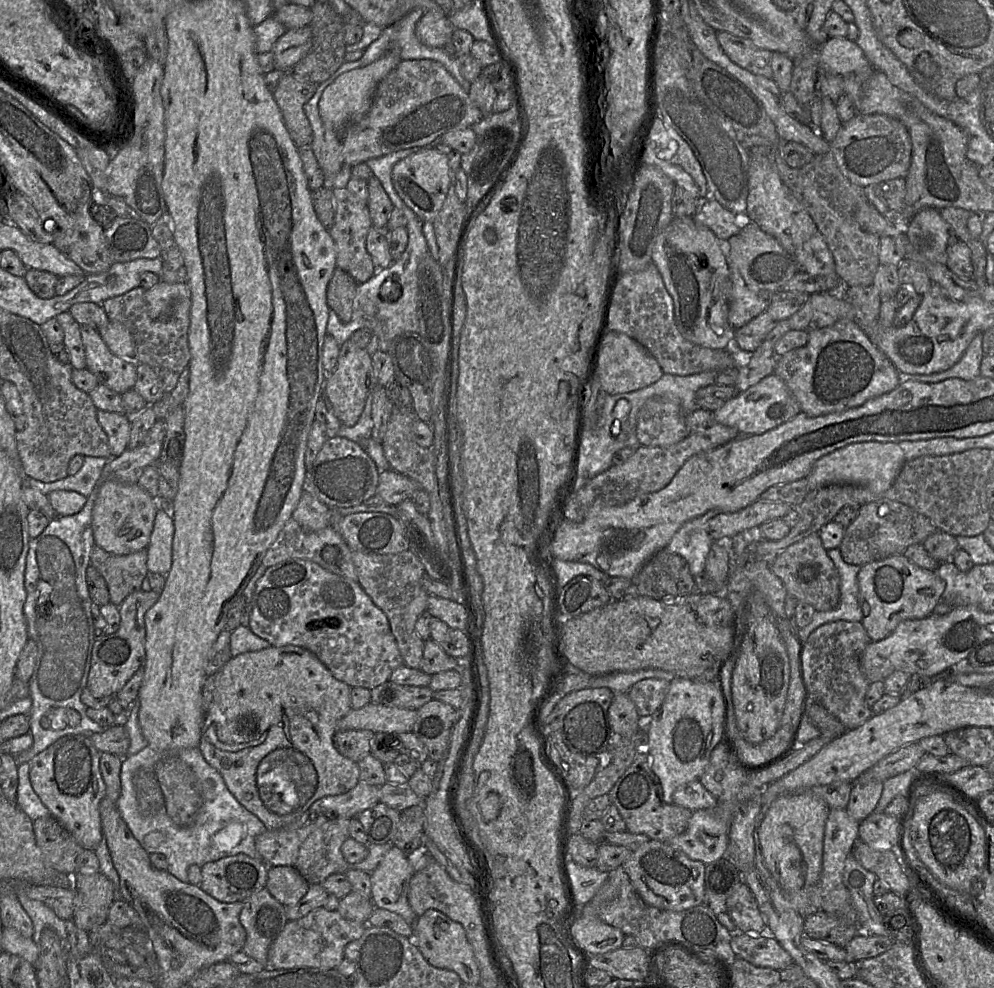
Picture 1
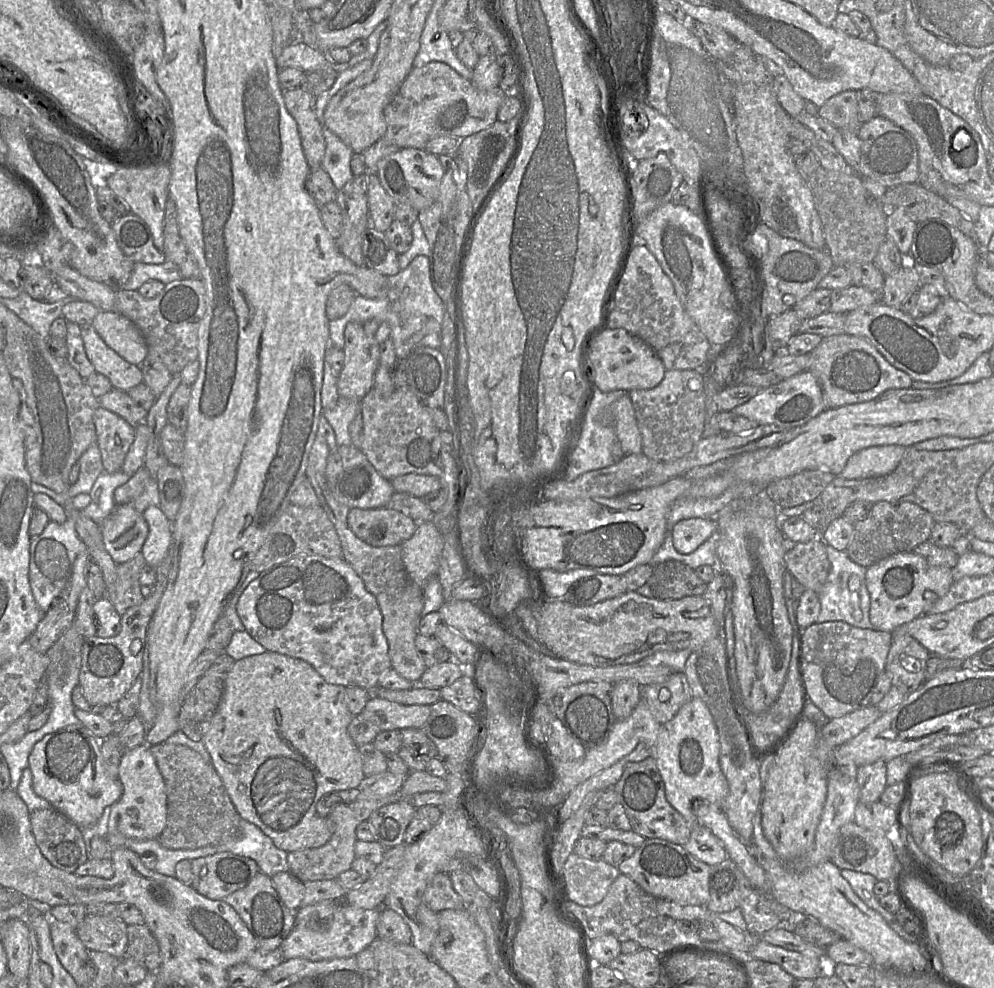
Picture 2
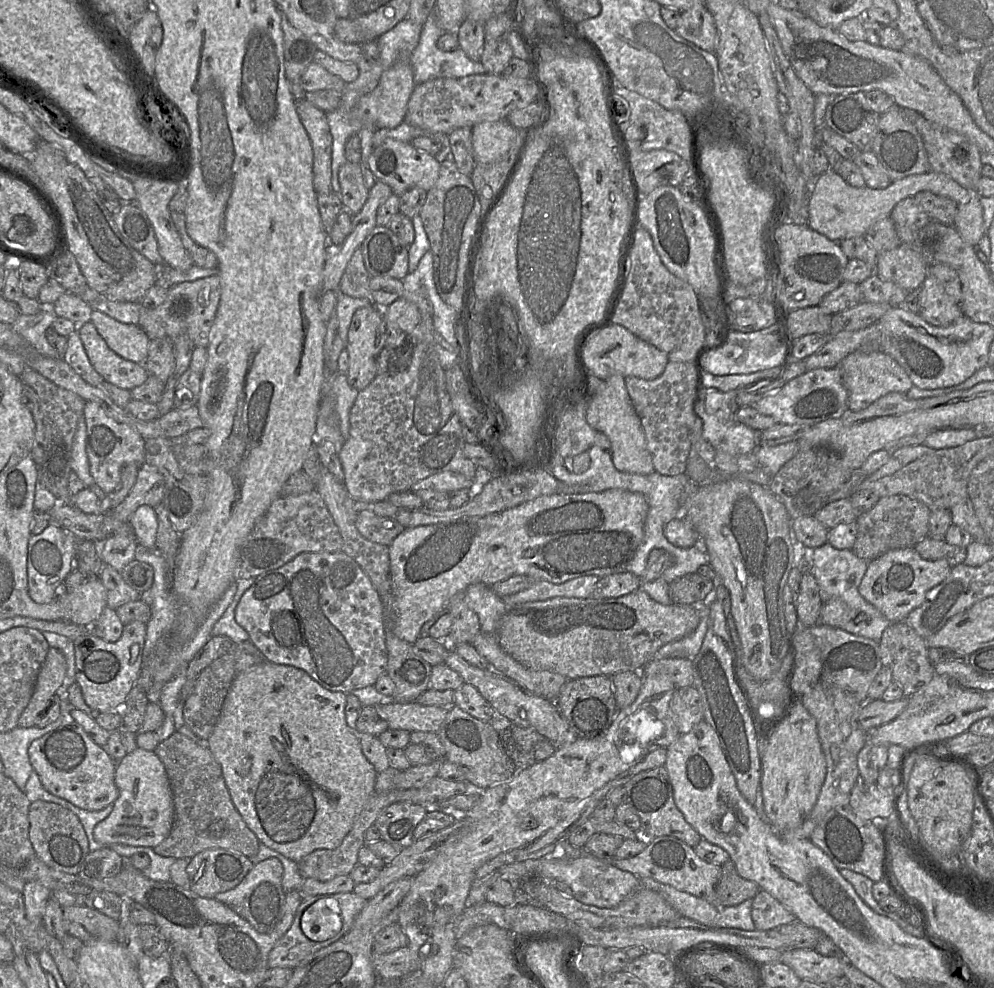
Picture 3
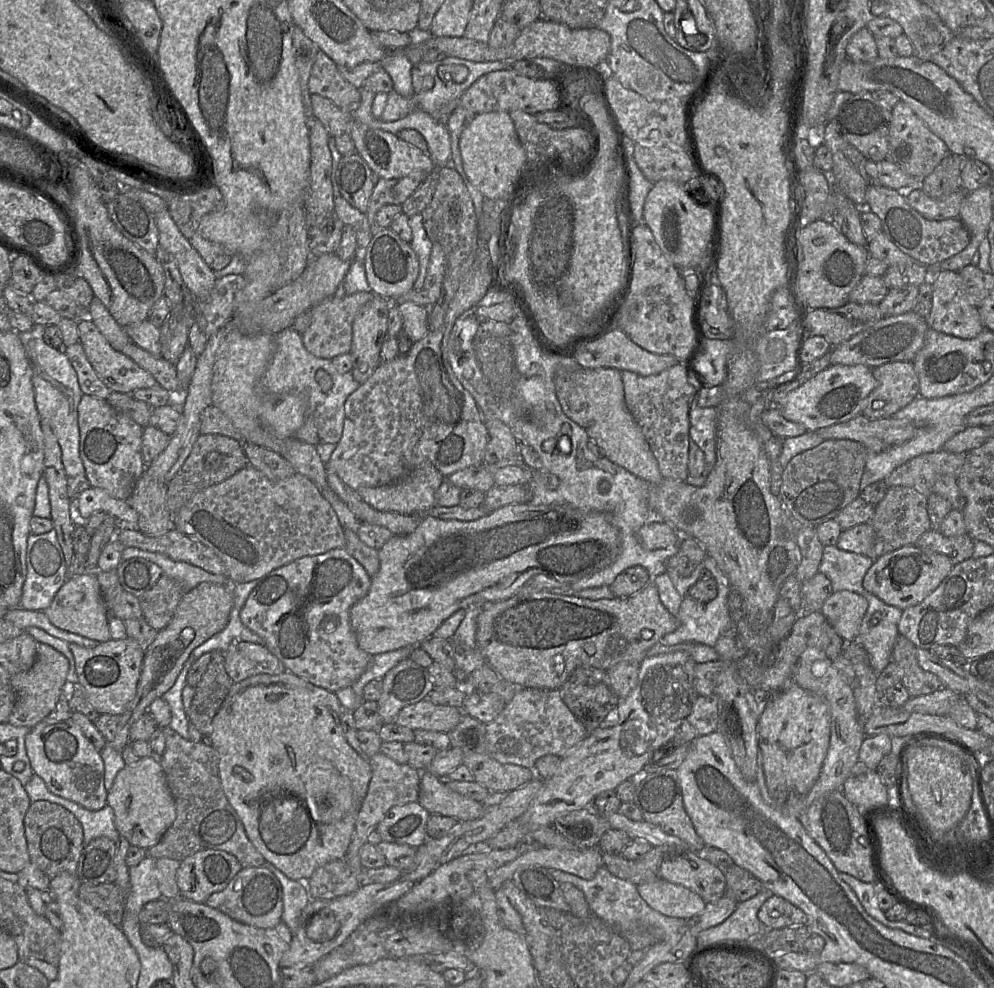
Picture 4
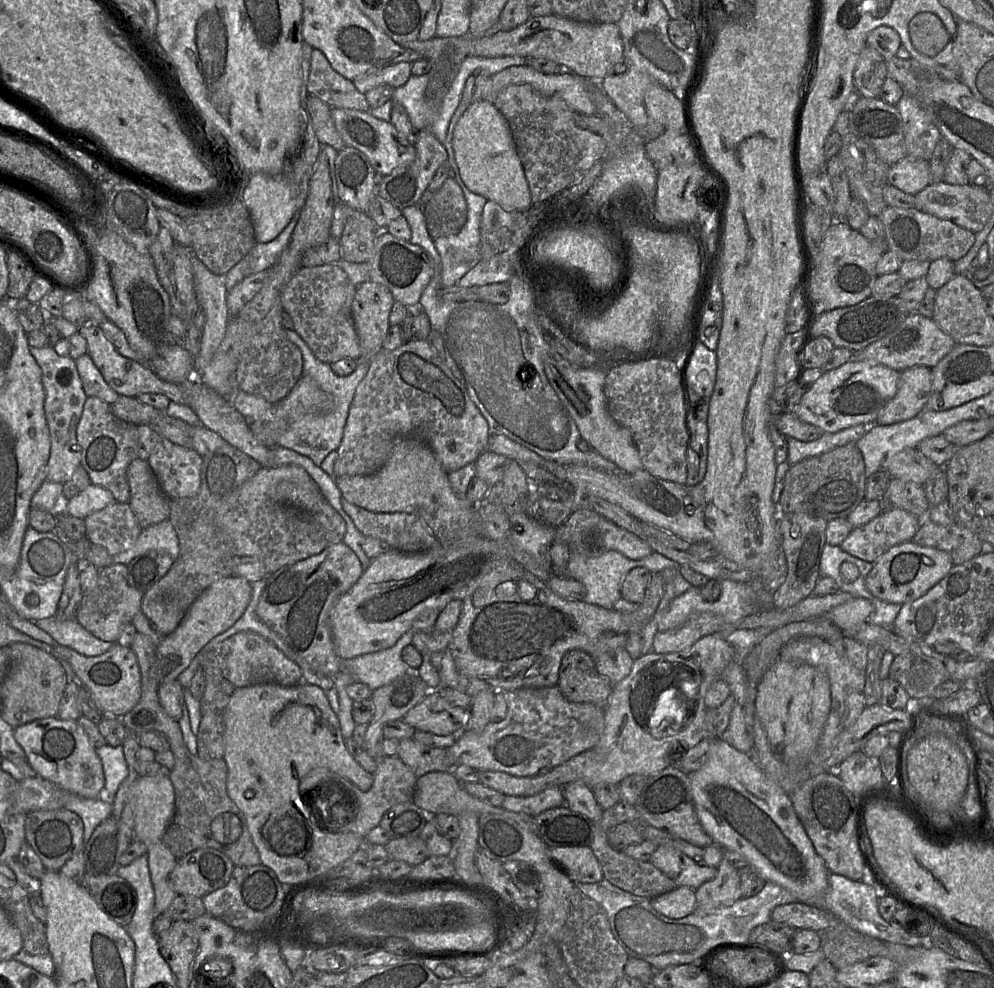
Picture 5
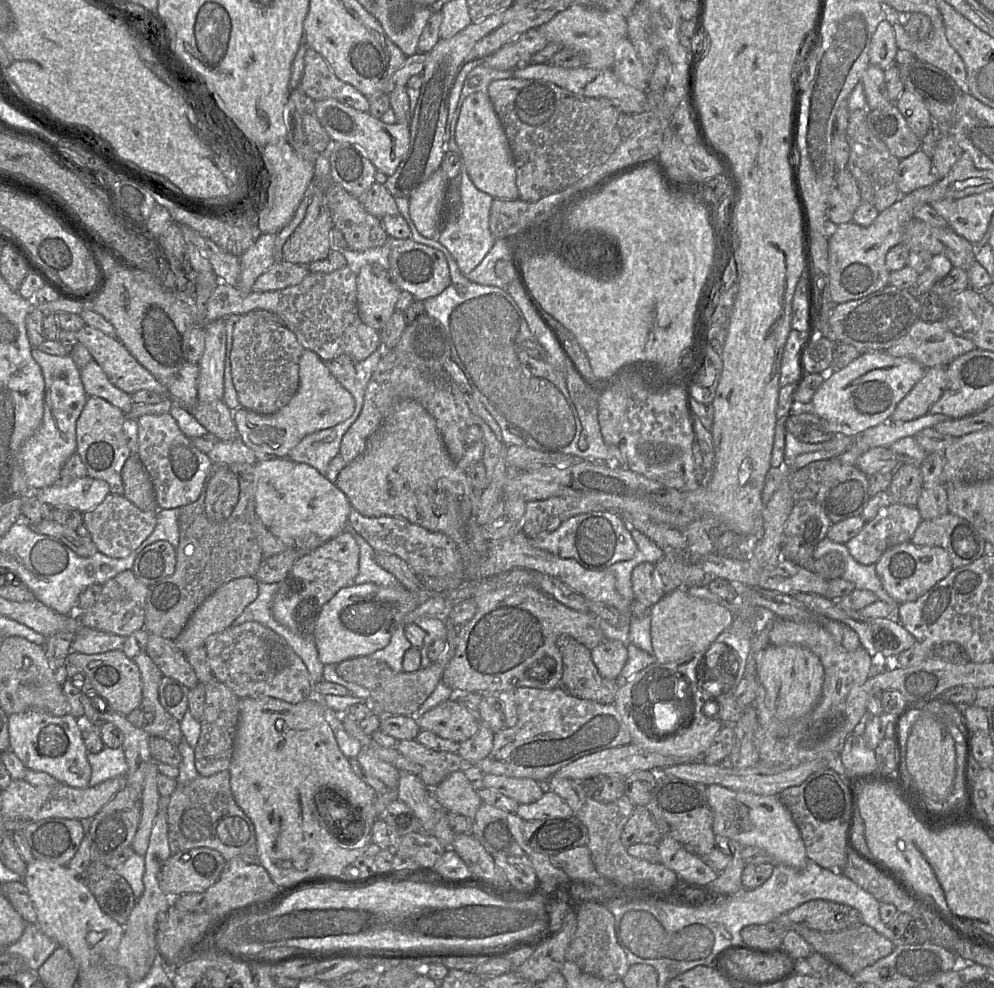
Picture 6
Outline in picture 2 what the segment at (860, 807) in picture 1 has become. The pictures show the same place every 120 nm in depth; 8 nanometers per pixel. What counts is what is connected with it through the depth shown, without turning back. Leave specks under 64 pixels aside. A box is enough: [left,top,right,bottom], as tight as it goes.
[856,761,886,803]

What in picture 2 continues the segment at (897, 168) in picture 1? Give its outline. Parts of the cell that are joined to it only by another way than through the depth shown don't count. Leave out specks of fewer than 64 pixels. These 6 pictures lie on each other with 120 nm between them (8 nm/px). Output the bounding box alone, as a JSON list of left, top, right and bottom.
[857,116,918,187]

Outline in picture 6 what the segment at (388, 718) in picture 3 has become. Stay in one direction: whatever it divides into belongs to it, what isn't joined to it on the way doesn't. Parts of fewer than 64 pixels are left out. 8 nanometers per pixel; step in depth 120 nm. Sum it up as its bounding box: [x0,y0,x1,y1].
[415,696,480,743]

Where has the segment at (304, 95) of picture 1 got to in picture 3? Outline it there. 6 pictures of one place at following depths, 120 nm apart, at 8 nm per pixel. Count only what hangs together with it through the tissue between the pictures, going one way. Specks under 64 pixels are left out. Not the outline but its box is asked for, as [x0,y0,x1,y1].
[296,98,332,194]

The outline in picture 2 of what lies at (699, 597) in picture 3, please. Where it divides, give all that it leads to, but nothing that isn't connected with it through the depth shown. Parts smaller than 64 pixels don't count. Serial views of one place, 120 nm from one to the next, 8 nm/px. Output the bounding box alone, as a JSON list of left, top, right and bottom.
[646,560,707,600]

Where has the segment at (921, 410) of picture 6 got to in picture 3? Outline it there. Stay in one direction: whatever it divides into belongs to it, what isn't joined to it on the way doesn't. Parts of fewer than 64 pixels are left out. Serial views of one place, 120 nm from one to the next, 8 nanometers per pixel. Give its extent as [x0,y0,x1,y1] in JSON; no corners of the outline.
[837,352,913,411]

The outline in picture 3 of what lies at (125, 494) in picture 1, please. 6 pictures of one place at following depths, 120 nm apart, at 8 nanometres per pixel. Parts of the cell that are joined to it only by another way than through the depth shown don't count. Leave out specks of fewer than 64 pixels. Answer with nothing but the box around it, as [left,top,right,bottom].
[99,534,138,571]

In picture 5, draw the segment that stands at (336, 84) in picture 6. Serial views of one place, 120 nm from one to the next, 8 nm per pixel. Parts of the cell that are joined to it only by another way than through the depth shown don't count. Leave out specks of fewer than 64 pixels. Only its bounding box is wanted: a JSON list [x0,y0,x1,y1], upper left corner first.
[307,49,370,110]

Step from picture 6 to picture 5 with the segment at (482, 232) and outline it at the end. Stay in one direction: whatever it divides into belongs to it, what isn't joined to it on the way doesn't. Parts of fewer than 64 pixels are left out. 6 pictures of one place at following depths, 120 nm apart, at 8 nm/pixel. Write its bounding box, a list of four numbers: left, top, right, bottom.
[434,171,488,287]

